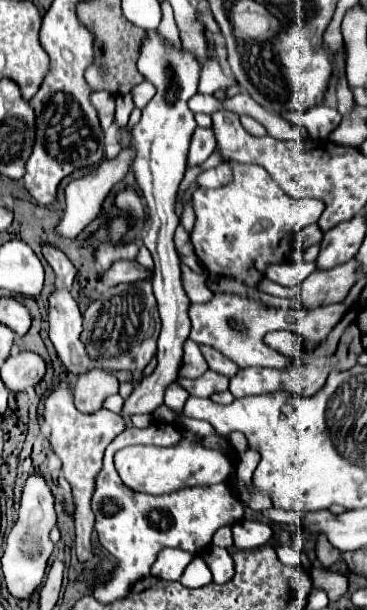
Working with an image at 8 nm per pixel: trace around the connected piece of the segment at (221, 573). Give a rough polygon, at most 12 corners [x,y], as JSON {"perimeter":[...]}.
{"perimeter":[[211,545],[203,557],[214,583],[233,578],[234,562],[227,549]]}

